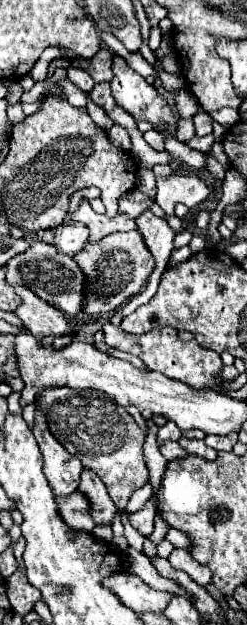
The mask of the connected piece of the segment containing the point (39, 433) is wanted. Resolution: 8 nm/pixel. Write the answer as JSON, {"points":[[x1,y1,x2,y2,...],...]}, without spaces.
{"points":[[36,407,36,419,32,433,38,441,38,447,44,455,44,475,50,481,50,487,56,495,70,495,78,489,80,483,80,471,82,463,76,455,68,453,50,433,46,425,46,415,42,413,42,407]]}

